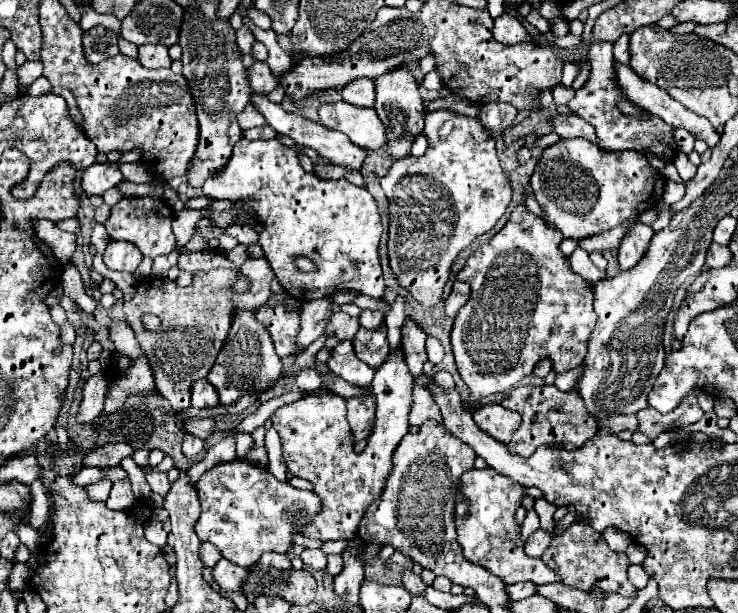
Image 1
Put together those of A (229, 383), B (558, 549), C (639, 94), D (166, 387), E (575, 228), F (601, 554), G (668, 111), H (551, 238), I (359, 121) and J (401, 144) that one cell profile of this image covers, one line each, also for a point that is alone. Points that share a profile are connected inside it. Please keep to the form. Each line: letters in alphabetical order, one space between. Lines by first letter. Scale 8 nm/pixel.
A
B F
C G
D
E
H
I
J

